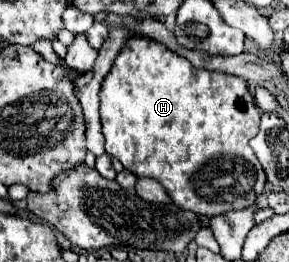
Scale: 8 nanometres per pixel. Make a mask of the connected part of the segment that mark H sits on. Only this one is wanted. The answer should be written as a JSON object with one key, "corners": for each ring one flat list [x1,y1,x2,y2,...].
{"corners":[[134,35,124,43,124,47,120,49,120,53,116,55,116,59,112,63,110,73,102,81,102,87,100,87,100,117,102,117,102,131,104,131,104,137,106,137,106,153,110,157,116,157,124,165,124,169,134,173,136,177,152,177,152,179,156,179,168,191,172,201,184,211,192,211,192,213,208,215,208,217,224,215,228,211,250,207,264,191,264,185,266,185,264,171,262,171,256,155,252,153,252,149,248,145,248,141,258,133,260,109,258,109,258,105,254,101,254,95,252,95,248,83,244,79,240,79,240,77,198,69,188,59,176,55,174,51,168,51,162,43,156,43,154,39,144,39,144,37]]}

